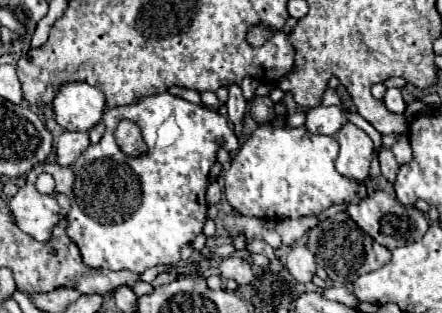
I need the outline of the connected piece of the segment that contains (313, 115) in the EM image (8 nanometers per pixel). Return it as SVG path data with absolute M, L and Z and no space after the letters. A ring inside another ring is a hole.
M314 107L306 111L306 129L310 133L322 133L322 135L334 135L344 125L344 115L338 107Z

